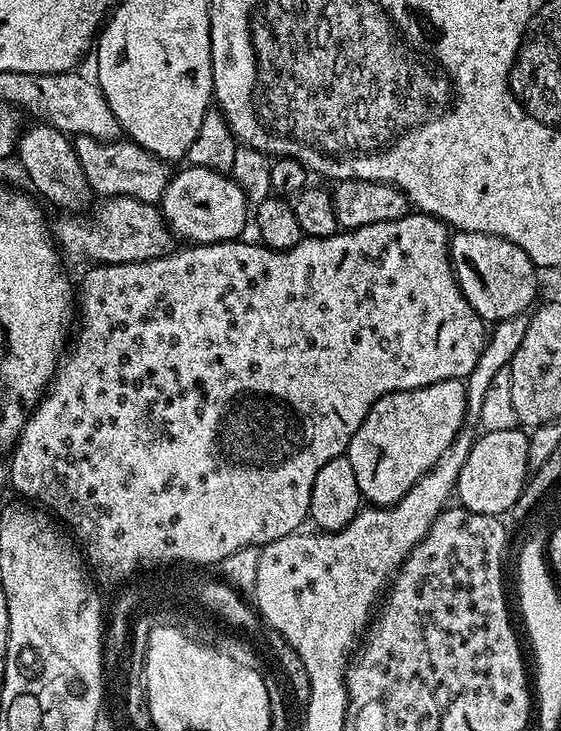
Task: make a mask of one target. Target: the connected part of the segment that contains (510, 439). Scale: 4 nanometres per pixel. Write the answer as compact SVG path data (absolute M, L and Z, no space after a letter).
M496 428L485 436L484 433L477 435L472 443L470 454L458 474L454 493L455 499L469 512L503 517L504 512L508 514L513 511L520 495L523 494L525 483L530 476L528 462L530 436L527 431L516 428Z

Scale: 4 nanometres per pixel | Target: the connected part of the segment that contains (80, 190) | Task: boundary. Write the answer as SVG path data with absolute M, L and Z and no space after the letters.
M39 124L30 130L25 129L17 141L16 158L33 186L50 202L64 208L74 210L86 196L89 187L77 158L73 141L65 134L49 124Z

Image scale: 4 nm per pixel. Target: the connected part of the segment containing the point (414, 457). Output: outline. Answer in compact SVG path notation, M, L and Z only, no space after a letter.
M443 380L414 390L391 392L374 402L370 414L366 414L362 426L358 426L354 438L349 442L346 453L361 497L372 506L397 504L408 493L410 486L417 484L431 468L436 467L444 451L464 427L467 411L468 390L464 380Z

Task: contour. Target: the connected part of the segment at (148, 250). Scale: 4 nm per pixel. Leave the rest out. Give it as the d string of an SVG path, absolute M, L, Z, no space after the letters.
M110 196L99 203L92 216L64 214L56 228L54 224L54 240L65 257L68 255L72 260L92 260L88 262L93 265L129 264L156 260L173 247L173 233L157 205L144 204L129 196Z

